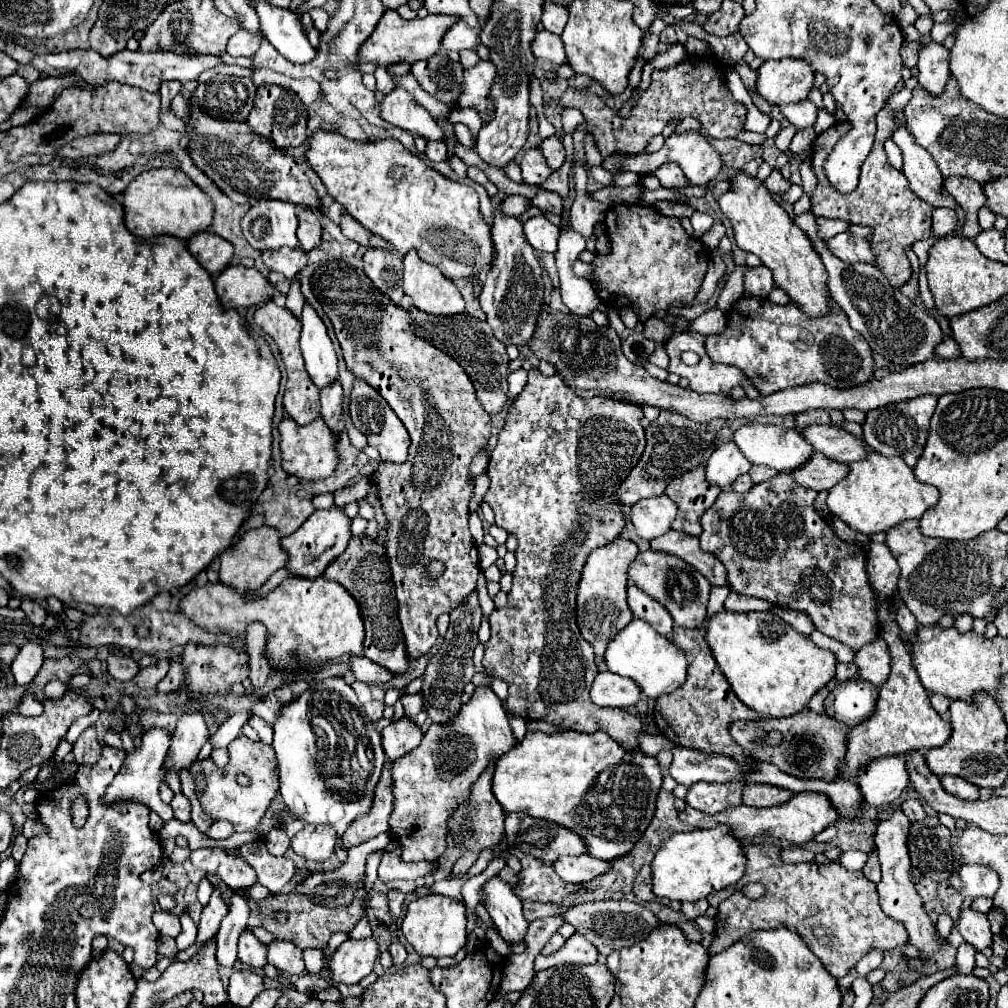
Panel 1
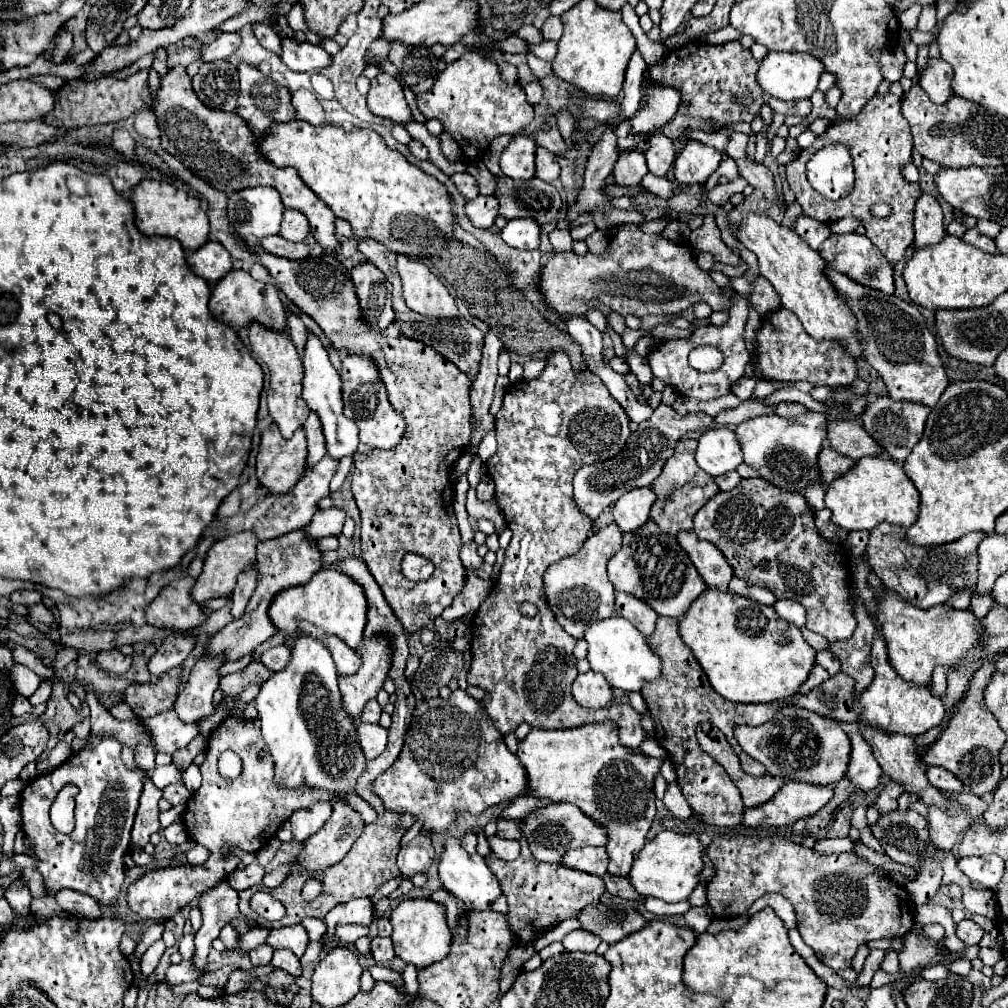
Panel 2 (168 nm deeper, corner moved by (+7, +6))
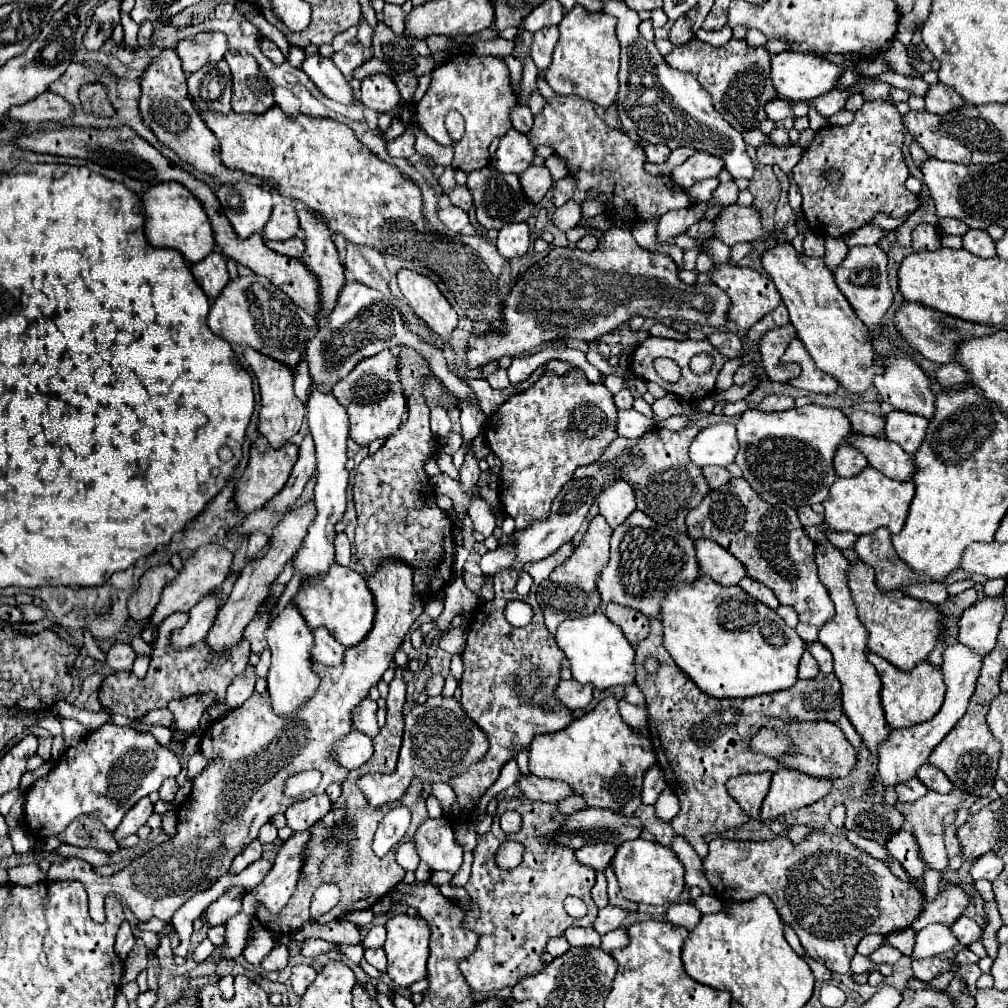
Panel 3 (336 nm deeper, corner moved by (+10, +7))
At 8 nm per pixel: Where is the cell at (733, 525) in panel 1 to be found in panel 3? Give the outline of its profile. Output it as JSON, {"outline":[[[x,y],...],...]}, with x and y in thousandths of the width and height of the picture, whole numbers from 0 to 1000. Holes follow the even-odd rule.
{"outline":[[[725,474],[723,480],[719,480],[711,486],[705,486],[697,494],[697,498],[682,510],[682,530],[688,536],[693,536],[693,534],[709,536],[713,542],[717,542],[721,548],[725,548],[733,558],[737,558],[743,573],[763,581],[775,599],[787,601],[791,605],[795,619],[805,619],[805,621],[814,623],[826,611],[826,597],[822,595],[822,587],[820,587],[820,583],[816,583],[816,579],[811,571],[809,540],[799,532],[797,522],[791,514],[791,508],[779,500],[771,500],[771,502],[759,500],[755,496],[755,492],[751,492],[751,488],[747,488],[747,484],[743,482],[741,476]]]}

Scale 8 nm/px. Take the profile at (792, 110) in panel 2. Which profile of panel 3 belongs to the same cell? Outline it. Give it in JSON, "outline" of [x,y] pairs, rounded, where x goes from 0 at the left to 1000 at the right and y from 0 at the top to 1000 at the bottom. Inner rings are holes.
{"outline":[[[767,99],[759,105],[761,117],[765,117],[767,121],[779,119],[779,117],[793,117],[793,115],[801,115],[803,109],[803,101],[783,101],[783,99]]]}

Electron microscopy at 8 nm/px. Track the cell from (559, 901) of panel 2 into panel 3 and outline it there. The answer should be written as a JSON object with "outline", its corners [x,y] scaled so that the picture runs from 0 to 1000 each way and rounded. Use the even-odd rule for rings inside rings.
{"outline":[[[521,790],[501,792],[495,794],[487,823],[473,831],[467,871],[461,877],[467,891],[467,903],[461,907],[459,917],[475,929],[475,935],[473,940],[455,954],[455,962],[467,982],[493,984],[501,978],[509,980],[517,970],[531,968],[541,960],[537,946],[541,944],[545,931],[559,929],[559,925],[566,919],[588,919],[592,911],[592,899],[586,891],[590,863],[572,855],[570,843],[541,835],[537,831],[537,825],[553,825],[561,813],[563,810],[557,808],[551,798],[529,796]],[[503,804],[517,808],[517,823],[503,829],[503,833],[511,833],[521,839],[519,855],[511,863],[497,863],[491,857],[491,845],[499,835],[495,808]],[[563,889],[572,889],[582,897],[584,903],[580,911],[570,913],[563,909],[559,903]]]}

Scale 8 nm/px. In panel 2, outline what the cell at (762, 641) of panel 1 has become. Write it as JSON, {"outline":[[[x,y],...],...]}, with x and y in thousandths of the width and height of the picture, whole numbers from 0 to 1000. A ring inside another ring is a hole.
{"outline":[[[700,584],[685,600],[683,608],[675,616],[675,628],[696,660],[710,688],[728,697],[778,697],[782,691],[792,688],[794,680],[802,674],[810,658],[810,646],[798,636],[794,624],[776,616],[766,602],[728,588],[716,588],[712,584]]]}

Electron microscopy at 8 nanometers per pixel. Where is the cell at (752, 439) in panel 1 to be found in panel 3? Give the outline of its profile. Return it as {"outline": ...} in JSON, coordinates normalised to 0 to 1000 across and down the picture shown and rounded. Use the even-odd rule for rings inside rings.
{"outline":[[[797,403],[785,405],[779,409],[755,409],[751,405],[741,407],[735,411],[731,419],[731,435],[733,435],[733,448],[729,452],[729,460],[735,464],[737,474],[745,480],[745,484],[761,498],[761,500],[781,500],[785,504],[805,502],[809,498],[816,498],[824,480],[830,476],[826,466],[826,452],[830,444],[840,437],[844,429],[842,417],[836,413],[834,407],[818,405],[818,403]]]}

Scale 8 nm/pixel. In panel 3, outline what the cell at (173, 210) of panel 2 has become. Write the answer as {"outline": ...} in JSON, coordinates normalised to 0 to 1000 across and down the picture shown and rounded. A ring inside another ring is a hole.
{"outline":[[[162,181],[146,188],[144,192],[144,234],[150,244],[172,246],[184,254],[188,262],[199,260],[213,248],[211,228],[199,200],[180,183]]]}

